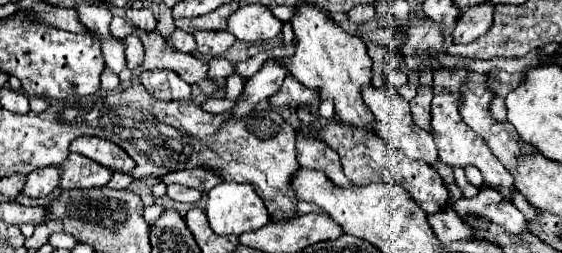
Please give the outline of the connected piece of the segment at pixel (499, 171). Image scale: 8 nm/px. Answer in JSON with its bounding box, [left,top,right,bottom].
[432,67,516,199]

